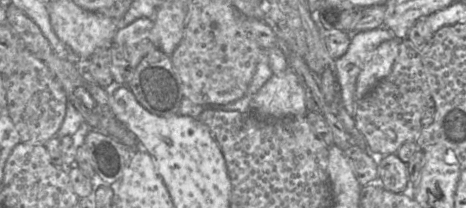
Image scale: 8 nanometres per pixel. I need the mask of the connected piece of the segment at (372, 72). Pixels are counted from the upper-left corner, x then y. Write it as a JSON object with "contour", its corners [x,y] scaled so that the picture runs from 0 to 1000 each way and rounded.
{"contour":[[[843,183],[818,207],[783,293],[762,423],[762,481],[781,471],[841,337],[856,250],[858,192]]]}

